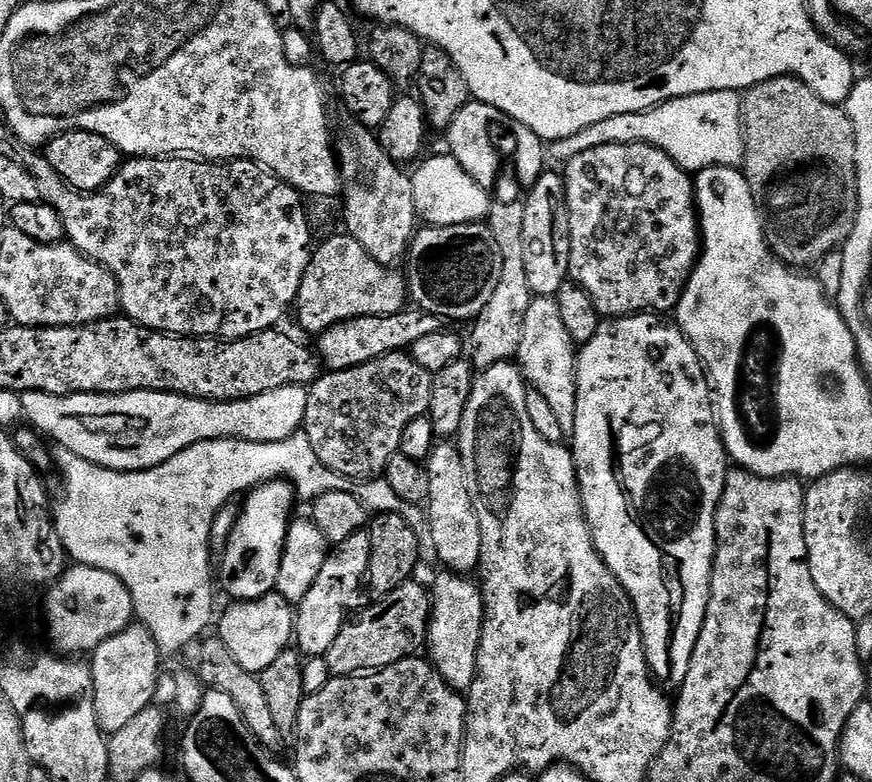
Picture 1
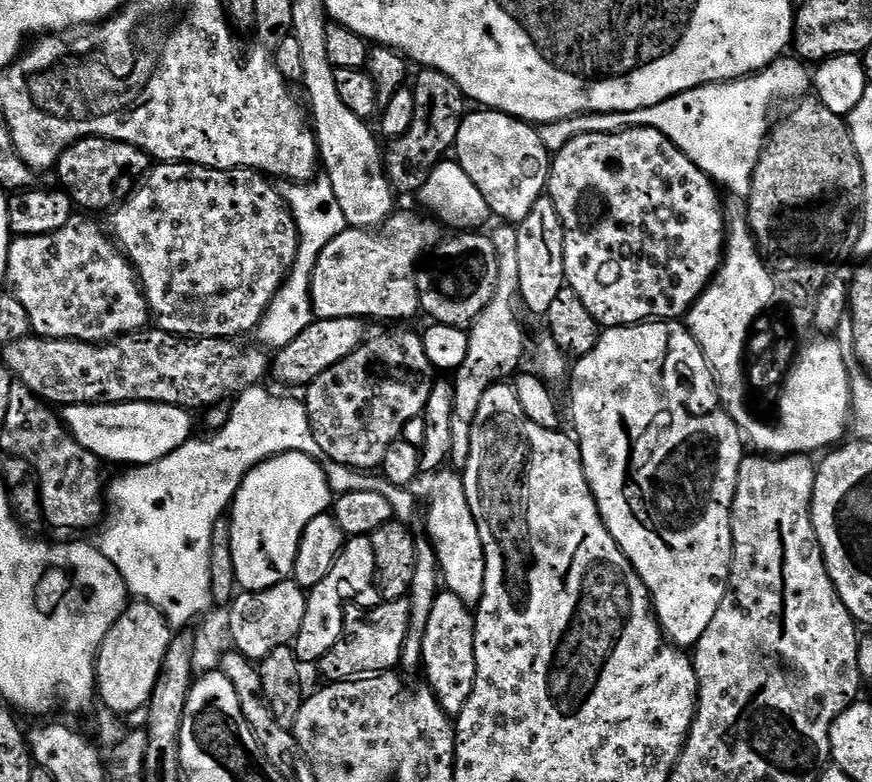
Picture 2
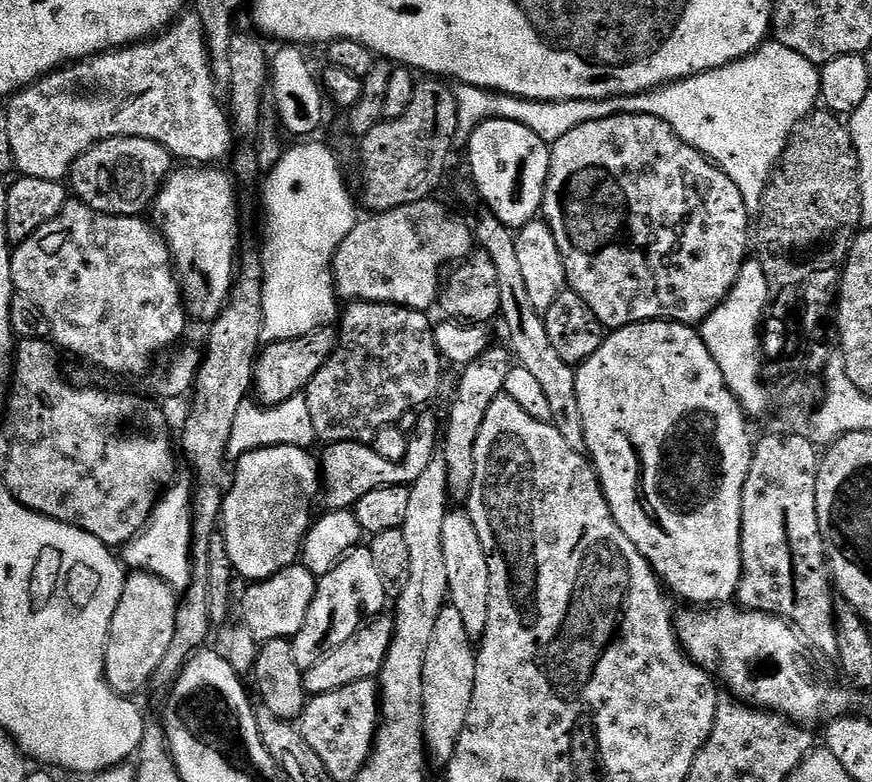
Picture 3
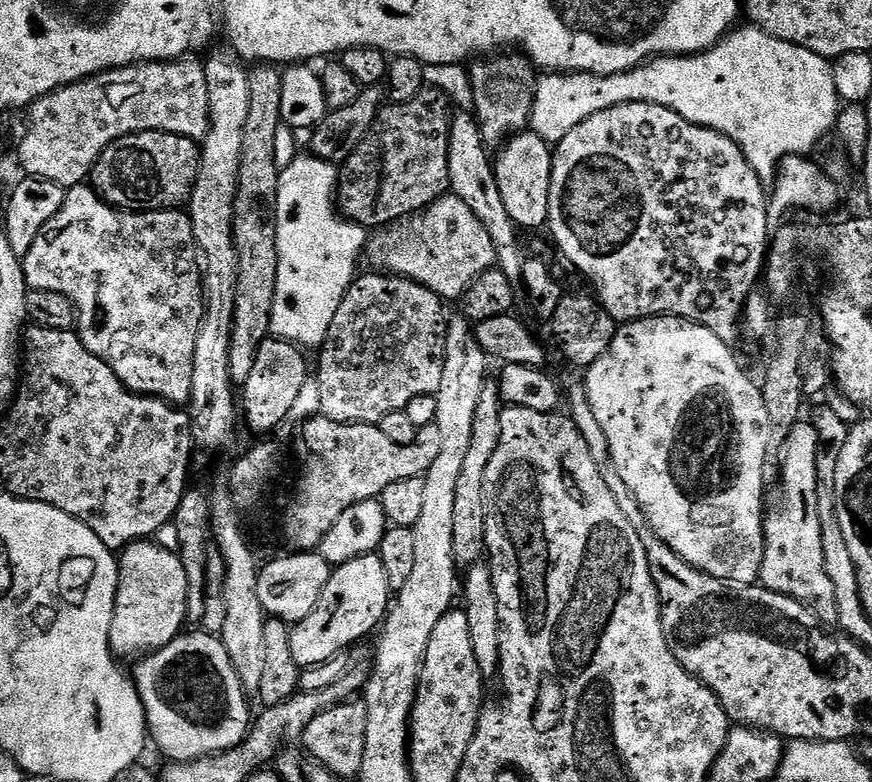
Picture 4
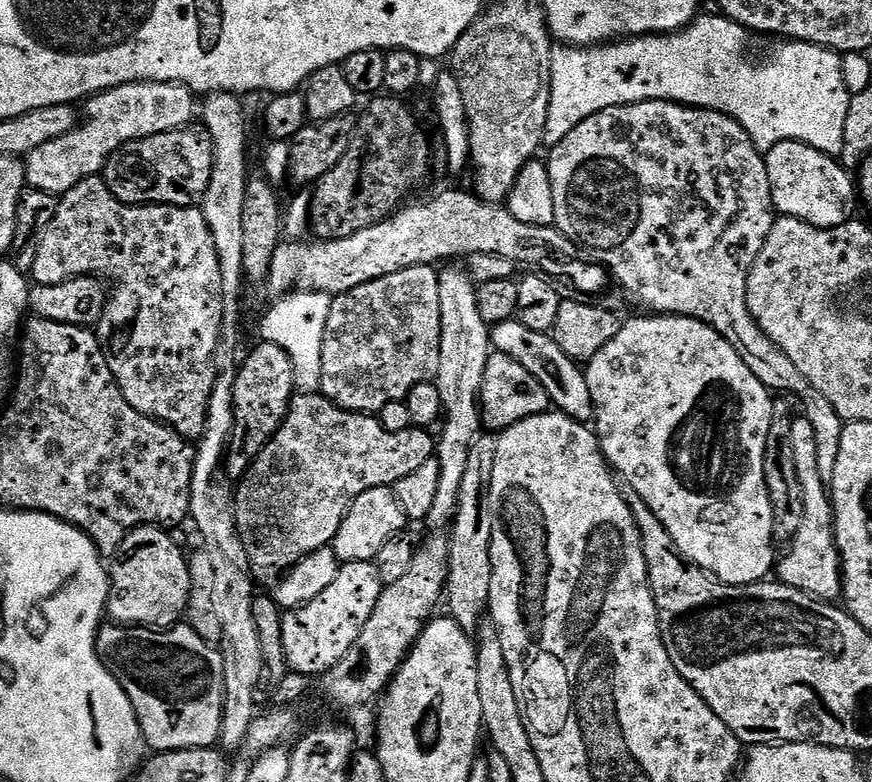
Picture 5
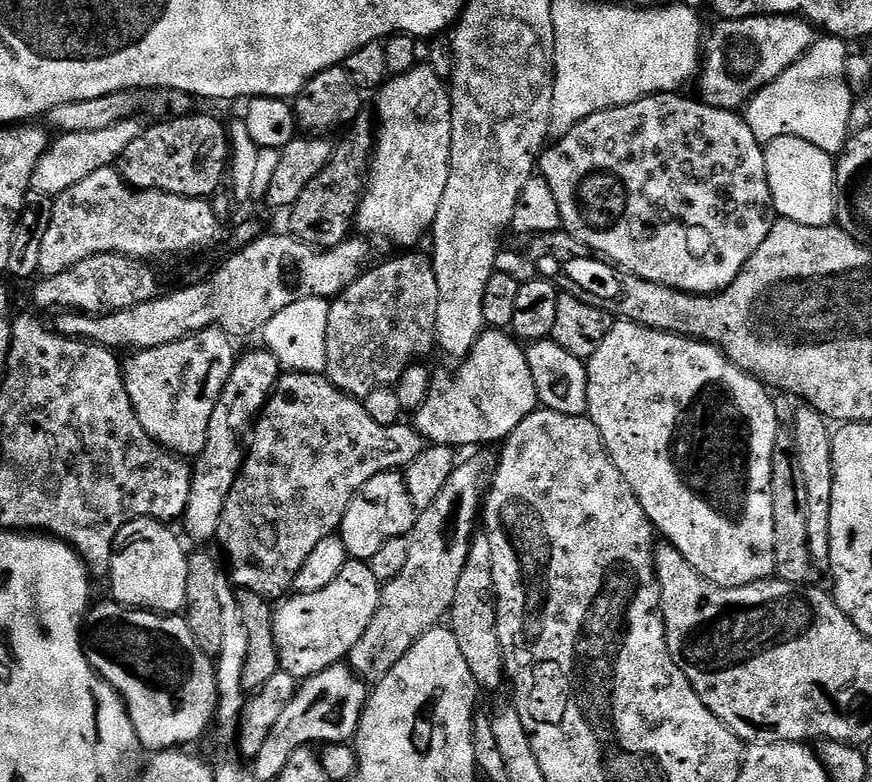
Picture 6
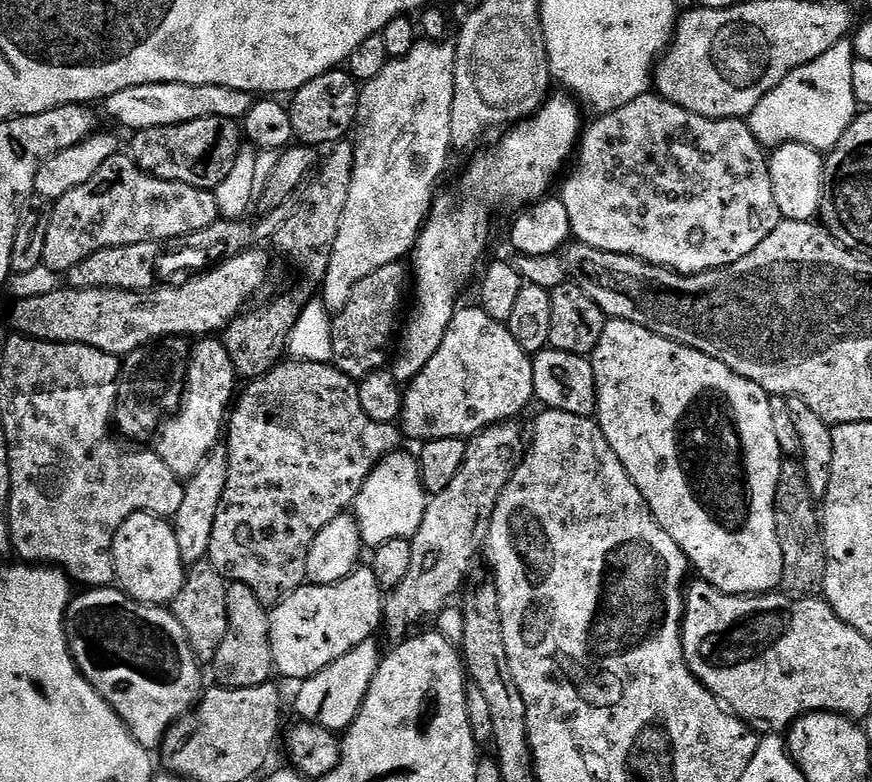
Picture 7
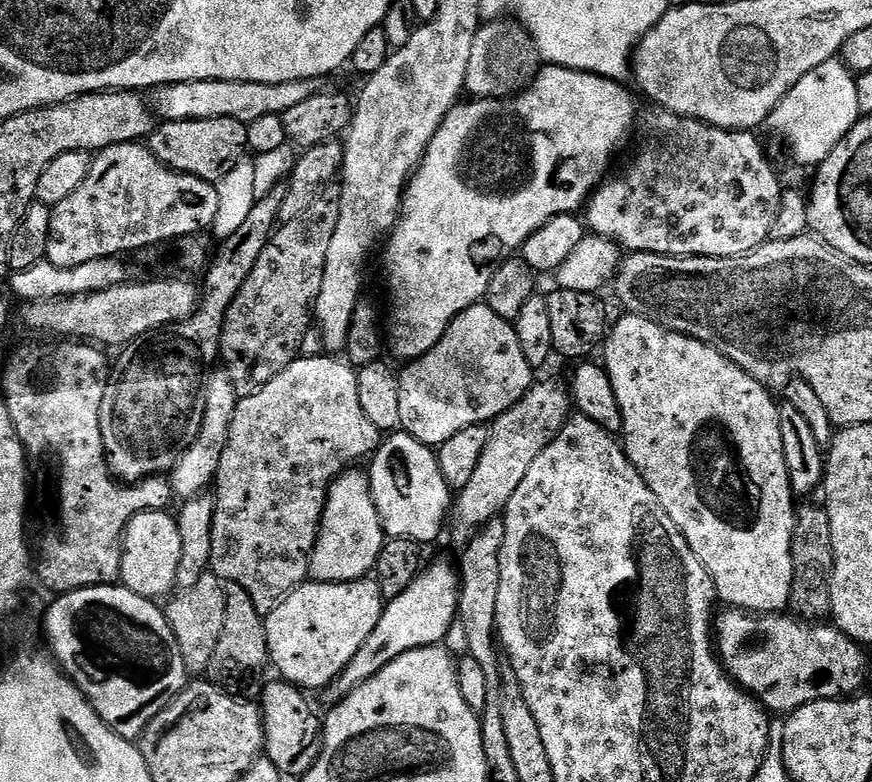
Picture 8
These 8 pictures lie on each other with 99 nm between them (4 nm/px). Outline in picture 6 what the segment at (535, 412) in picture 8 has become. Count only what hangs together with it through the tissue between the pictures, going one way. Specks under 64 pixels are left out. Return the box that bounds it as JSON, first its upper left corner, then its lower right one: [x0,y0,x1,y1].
[347,456,490,682]

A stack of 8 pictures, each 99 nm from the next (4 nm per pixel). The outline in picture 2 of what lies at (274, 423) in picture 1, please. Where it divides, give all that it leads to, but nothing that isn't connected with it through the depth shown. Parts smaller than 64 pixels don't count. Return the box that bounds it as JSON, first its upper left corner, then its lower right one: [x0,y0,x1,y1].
[60,403,192,466]

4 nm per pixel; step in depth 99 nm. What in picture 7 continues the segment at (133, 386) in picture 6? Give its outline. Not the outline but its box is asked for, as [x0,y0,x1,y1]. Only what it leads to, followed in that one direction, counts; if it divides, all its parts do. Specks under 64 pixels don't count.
[154,338,238,478]

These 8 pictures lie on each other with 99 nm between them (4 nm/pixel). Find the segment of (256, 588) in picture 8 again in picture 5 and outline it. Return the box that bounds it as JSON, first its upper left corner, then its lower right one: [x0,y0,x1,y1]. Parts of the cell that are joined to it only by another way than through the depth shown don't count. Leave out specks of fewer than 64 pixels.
[234,391,436,581]

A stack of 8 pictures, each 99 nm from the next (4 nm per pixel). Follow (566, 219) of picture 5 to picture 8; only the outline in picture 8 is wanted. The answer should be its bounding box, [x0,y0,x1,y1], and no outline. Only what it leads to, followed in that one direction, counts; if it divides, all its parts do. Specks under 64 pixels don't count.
[586,110,782,256]

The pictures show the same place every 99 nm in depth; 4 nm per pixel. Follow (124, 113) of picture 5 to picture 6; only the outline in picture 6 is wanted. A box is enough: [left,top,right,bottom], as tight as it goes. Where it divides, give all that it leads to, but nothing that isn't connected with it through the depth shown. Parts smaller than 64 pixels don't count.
[31,118,142,198]

